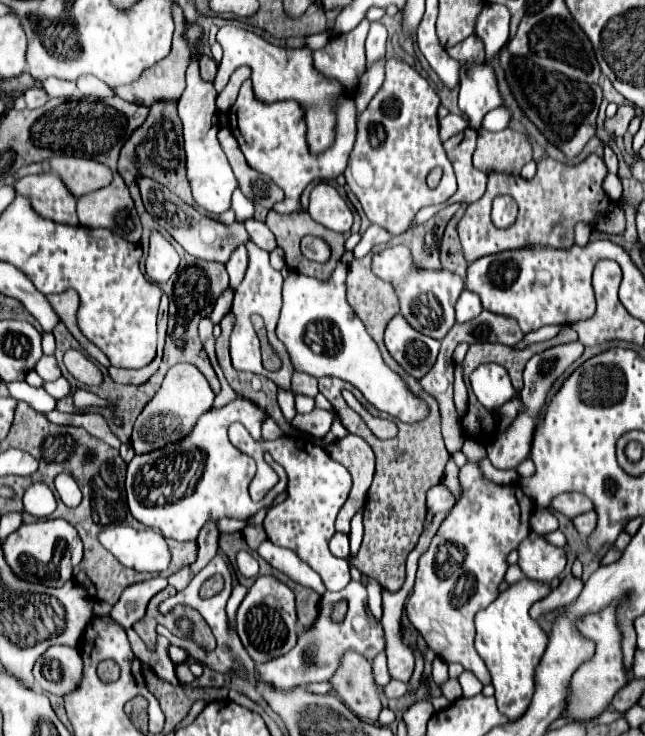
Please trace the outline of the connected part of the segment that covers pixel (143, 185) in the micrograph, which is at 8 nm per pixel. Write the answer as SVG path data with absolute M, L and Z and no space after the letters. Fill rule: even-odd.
M142 177L138 181L138 187L140 187L140 193L142 193L142 199L144 199L144 205L146 205L148 213L154 215L156 223L160 227L164 227L172 237L176 237L176 241L194 257L208 259L208 261L218 261L218 263L228 263L232 251L240 245L240 241L244 237L250 239L250 235L248 235L248 231L242 223L234 221L232 225L224 225L220 221L214 221L214 219L202 215L200 211L196 211L194 207L186 205L168 187L164 187L162 183L156 183L154 179ZM232 231L234 231L234 237L232 237Z

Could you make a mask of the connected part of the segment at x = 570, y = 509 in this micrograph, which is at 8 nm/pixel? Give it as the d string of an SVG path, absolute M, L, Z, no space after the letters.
M562 493L552 499L552 509L564 513L566 517L574 519L576 515L582 515L584 511L592 511L592 501L584 493Z

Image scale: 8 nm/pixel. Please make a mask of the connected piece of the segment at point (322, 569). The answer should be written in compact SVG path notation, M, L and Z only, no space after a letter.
M284 435L284 439L272 441L260 439L256 443L252 439L252 450L250 448L249 452L252 452L250 457L256 461L258 471L250 483L250 497L252 501L260 501L266 495L266 491L272 489L278 481L278 475L262 459L260 455L262 450L262 454L270 453L274 461L286 469L286 475L288 475L288 489L286 489L288 499L272 507L264 519L268 539L278 547L292 549L300 559L304 559L304 563L308 563L316 573L320 573L328 591L340 591L350 583L351 575L348 571L348 563L344 567L344 559L338 559L328 551L328 539L336 533L334 521L348 497L352 479L350 479L350 473L340 463L332 461L322 447L318 447L308 439L310 437L304 437L304 435L298 435L298 437Z

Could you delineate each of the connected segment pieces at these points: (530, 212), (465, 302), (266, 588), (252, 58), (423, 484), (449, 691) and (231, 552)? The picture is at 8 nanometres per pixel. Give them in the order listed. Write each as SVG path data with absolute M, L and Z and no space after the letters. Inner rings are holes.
M590 153L578 165L564 165L552 159L542 159L538 163L538 171L534 179L526 181L520 175L504 175L504 173L490 173L488 175L488 189L476 203L468 205L464 217L458 223L458 233L464 249L464 257L468 263L508 251L520 249L524 245L552 245L552 247L570 247L574 243L574 225L578 222L592 223L593 220L608 213L610 198L602 189L602 179L606 177L604 159L596 153ZM496 195L512 195L518 203L518 219L508 229L496 229L492 225L491 207Z
M464 289L458 303L456 303L456 321L464 323L464 321L470 321L472 317L478 317L480 313L482 313L480 295Z
M272 575L258 577L256 583L248 589L248 595L238 609L236 633L254 663L266 663L280 655L286 655L298 639L296 603L290 587Z
M224 25L218 31L218 43L224 49L224 57L218 67L218 75L214 79L216 91L222 91L226 81L232 75L232 69L240 65L252 67L252 85L254 85L254 95L262 103L274 103L274 101L298 101L304 107L304 119L306 119L306 139L308 139L308 149L314 151L314 155L324 153L328 147L334 143L336 135L336 99L342 95L348 95L346 87L336 83L336 79L328 79L326 75L320 75L320 71L314 69L312 63L312 49L310 47L298 47L298 49L286 49L286 47L276 47L262 37L258 37L252 31L246 31L242 27L234 25Z
M322 377L318 379L318 389L320 393L334 405L334 409L338 411L338 417L342 421L342 425L354 433L354 435L360 435L364 441L368 441L368 445L376 451L376 475L374 475L374 483L372 483L372 503L366 505L364 509L364 541L360 545L360 551L348 559L348 563L356 569L360 569L360 573L368 575L368 577L374 577L376 581L380 581L380 585L388 591L398 591L402 585L404 585L404 579L406 579L406 557L408 553L414 549L422 529L424 529L424 521L426 521L426 493L430 487L438 485L442 481L442 471L446 467L446 461L450 459L446 447L444 447L444 441L442 441L442 435L440 435L440 417L438 417L438 405L436 405L436 399L430 397L428 393L424 393L424 401L428 403L430 407L430 413L426 419L422 419L422 423L400 423L400 421L394 421L398 425L398 435L394 439L388 439L388 441L382 441L378 437L374 437L374 433L366 427L366 423L362 421L362 417L358 413L354 413L344 397L342 397L342 389L350 389L356 399L368 407L368 401L360 395L360 391L356 387L352 387L350 383L346 381L340 381L340 379L334 379L334 377Z
M450 677L446 683L442 683L442 685L440 685L440 691L442 691L442 695L444 695L446 699L450 699L450 701L456 701L456 699L462 697L462 687L460 687L458 679L454 679L454 677Z
M232 533L232 535L220 535L220 551L224 551L230 559L232 565L236 565L236 555L238 551L246 551L246 541L240 533Z

